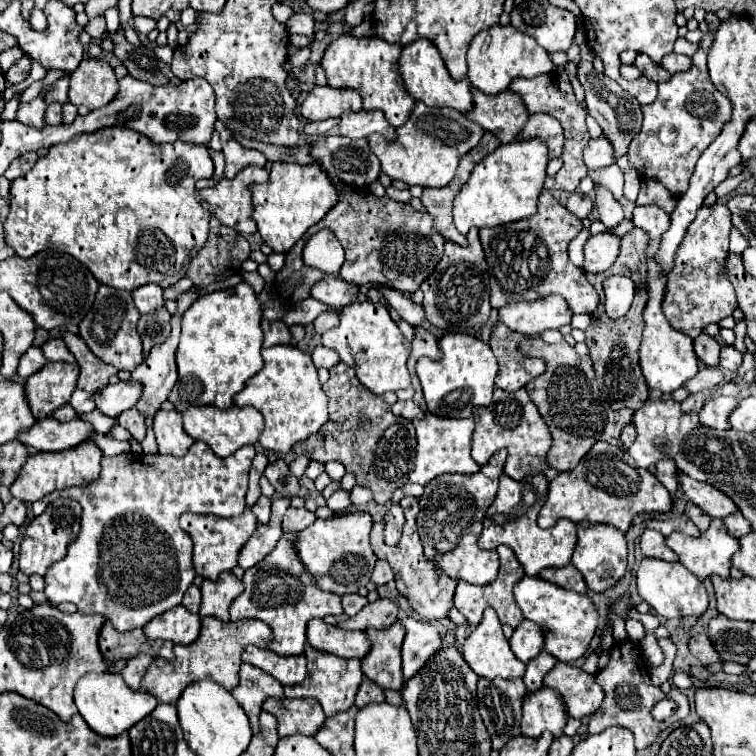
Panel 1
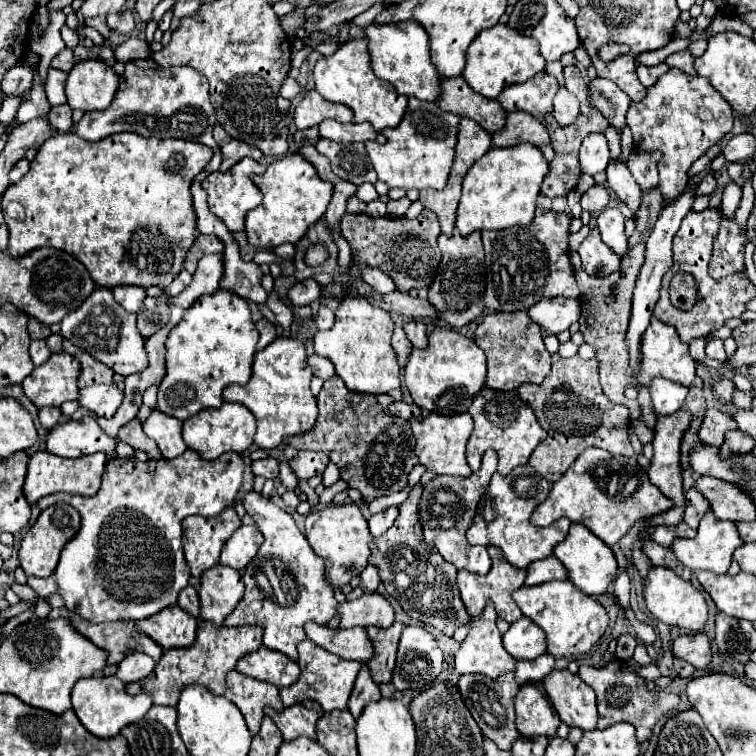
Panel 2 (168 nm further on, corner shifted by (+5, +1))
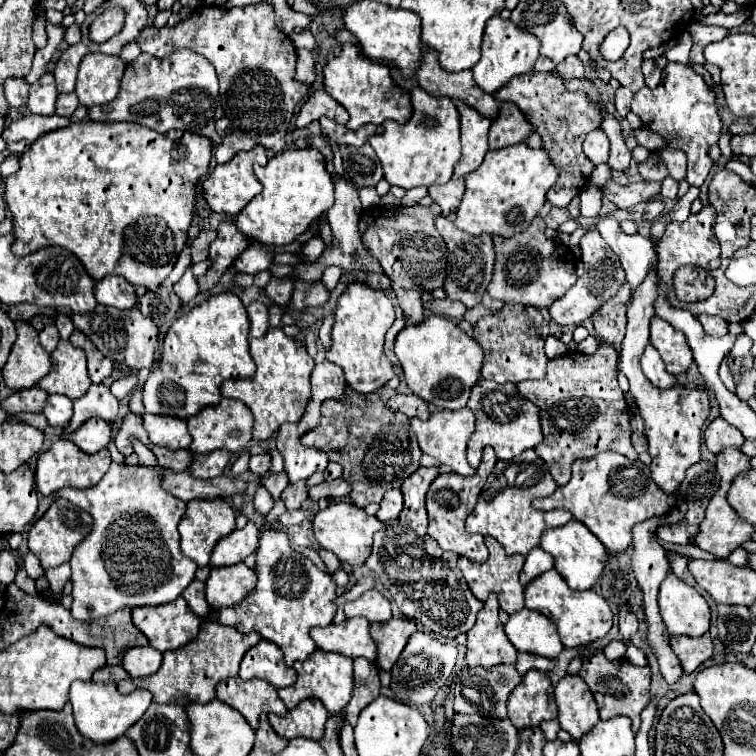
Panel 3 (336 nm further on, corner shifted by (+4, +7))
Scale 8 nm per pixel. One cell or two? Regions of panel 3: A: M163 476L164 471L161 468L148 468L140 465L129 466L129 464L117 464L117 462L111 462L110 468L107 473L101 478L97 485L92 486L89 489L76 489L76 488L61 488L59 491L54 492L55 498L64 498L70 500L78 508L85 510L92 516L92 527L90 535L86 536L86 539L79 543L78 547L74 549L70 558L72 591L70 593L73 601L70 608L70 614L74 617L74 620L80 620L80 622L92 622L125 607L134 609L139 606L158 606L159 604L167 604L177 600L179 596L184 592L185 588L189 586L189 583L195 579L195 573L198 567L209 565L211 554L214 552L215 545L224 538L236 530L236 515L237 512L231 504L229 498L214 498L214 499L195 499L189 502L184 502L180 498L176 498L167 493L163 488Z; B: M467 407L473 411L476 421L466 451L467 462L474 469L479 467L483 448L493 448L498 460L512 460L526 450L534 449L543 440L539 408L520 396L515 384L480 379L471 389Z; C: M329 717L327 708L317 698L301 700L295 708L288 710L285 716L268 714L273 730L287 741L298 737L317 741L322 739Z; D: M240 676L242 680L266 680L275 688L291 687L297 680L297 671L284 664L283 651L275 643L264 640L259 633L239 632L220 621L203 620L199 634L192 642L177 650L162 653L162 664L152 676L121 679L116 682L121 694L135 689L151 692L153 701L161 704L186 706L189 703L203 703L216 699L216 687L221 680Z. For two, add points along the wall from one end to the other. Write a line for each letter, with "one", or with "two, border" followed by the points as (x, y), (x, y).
A: two, border (186, 503), (186, 509), (177, 526), (179, 547), (180, 551), (191, 559), (197, 567)
B: one
C: one
D: two, border (262, 639), (253, 645), (241, 658), (237, 670), (238, 674)

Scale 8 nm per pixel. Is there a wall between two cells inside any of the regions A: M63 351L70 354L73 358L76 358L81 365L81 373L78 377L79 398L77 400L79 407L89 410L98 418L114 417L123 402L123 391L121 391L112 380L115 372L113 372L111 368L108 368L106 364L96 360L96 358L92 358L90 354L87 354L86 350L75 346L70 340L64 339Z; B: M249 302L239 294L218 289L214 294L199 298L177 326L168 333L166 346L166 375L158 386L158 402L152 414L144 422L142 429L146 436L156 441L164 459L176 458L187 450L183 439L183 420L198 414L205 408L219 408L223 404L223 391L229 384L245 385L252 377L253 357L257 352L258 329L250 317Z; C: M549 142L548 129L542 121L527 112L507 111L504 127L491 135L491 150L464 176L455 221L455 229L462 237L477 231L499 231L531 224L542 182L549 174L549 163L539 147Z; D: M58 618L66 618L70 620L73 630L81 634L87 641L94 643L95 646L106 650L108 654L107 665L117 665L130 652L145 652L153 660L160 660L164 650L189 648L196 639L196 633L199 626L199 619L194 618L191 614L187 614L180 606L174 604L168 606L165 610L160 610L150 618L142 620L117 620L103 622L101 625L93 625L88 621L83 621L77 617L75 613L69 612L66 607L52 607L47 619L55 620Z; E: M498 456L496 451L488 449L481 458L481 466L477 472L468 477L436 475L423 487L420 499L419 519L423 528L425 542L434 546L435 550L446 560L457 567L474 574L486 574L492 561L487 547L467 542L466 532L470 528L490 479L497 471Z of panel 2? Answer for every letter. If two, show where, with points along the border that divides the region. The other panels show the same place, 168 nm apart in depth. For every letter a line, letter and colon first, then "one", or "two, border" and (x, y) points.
A: two, border (112, 383), (87, 385), (79, 389)
B: two, border (154, 410), (156, 409), (159, 412), (177, 417), (182, 421)
C: two, border (491, 147), (507, 147), (521, 142), (528, 142), (538, 147)
D: two, border (135, 621), (134, 625), (138, 629), (164, 649)
E: one

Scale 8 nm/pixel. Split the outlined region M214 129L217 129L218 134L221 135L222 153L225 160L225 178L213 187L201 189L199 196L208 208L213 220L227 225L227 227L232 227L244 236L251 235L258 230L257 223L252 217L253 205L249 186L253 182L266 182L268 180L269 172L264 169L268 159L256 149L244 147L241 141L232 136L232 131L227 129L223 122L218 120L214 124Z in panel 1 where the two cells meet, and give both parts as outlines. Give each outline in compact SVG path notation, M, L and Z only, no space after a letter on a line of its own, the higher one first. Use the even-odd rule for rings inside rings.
M218 120L214 124L214 129L217 129L218 134L221 135L222 153L225 160L225 178L235 179L242 169L250 166L265 167L268 159L263 153L253 148L244 147L241 141L232 136L232 131L227 129L223 122Z
M250 166L242 169L235 179L223 178L213 187L205 187L199 196L208 208L213 220L232 227L242 235L256 233L253 220L252 196L249 186L253 182L266 182L269 172L264 168Z

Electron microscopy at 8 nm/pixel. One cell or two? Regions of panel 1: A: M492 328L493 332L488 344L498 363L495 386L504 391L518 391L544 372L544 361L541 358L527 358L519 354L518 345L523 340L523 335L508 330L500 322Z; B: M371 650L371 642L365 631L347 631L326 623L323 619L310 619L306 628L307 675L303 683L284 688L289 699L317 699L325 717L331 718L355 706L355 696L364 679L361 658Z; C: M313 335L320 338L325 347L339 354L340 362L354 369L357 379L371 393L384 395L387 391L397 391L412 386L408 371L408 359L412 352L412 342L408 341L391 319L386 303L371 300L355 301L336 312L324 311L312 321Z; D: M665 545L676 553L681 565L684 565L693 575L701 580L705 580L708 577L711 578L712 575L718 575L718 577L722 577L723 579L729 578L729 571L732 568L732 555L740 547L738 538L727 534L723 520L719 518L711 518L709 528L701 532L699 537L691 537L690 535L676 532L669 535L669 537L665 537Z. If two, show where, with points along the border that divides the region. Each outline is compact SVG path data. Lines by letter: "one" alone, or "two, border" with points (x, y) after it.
A: one
B: two, border (306, 644), (317, 650), (331, 652), (344, 657), (357, 657), (359, 659)
C: two, border (339, 311), (338, 323), (328, 328), (319, 337)
D: one

